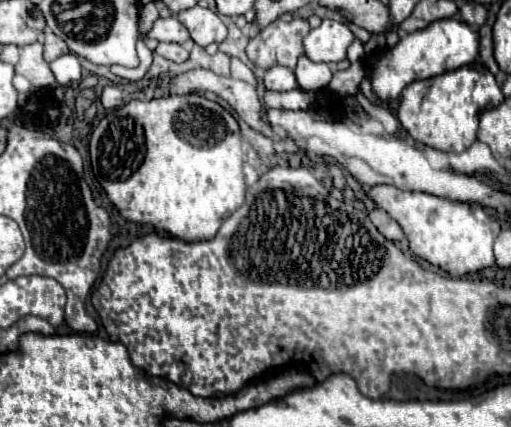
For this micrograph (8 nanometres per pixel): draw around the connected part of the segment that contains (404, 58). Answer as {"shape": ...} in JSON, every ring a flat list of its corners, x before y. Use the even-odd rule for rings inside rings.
{"shape":[[456,16,442,18,422,30,404,34,394,48,384,52,382,56,372,58,370,62,372,90,382,102,392,102,400,98,400,92,414,80,432,78,432,76,456,70,460,66,472,64,478,56,478,44,480,44,478,32]]}

